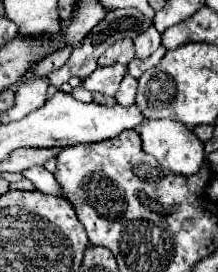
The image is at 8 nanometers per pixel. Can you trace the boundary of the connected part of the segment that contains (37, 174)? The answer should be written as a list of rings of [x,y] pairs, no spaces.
[[[45,166],[27,168],[27,170],[23,172],[23,176],[25,176],[27,180],[31,180],[39,192],[51,194],[51,196],[61,196],[61,198],[63,198],[63,192],[59,192],[59,182],[55,180],[55,176],[53,176]]]

